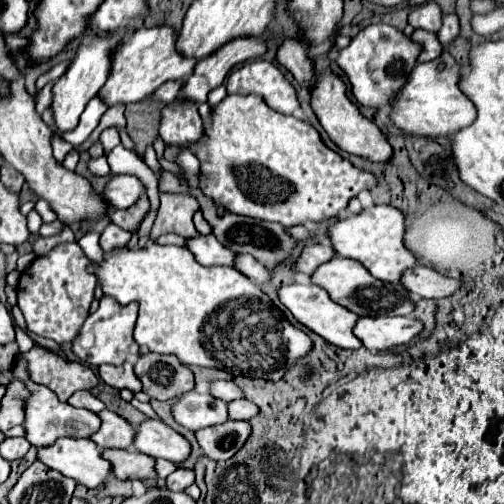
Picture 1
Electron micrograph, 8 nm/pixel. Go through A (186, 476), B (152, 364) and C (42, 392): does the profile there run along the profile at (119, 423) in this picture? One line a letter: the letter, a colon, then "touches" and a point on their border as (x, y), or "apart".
A: apart
B: apart
C: touches (100, 425)

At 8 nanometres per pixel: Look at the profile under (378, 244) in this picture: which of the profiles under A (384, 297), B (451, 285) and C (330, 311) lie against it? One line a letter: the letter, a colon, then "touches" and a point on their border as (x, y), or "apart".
A: touches (367, 269)
B: touches (405, 270)
C: apart

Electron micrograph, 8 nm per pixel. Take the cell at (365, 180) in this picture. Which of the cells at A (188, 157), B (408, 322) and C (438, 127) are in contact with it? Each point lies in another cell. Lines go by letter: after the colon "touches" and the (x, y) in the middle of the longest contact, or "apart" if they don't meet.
A: touches (198, 160)
B: apart
C: apart

